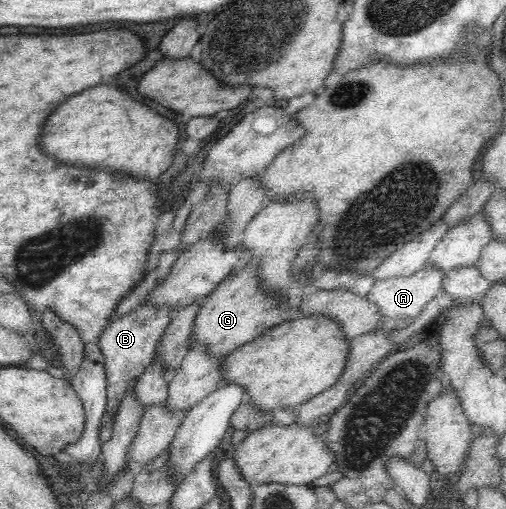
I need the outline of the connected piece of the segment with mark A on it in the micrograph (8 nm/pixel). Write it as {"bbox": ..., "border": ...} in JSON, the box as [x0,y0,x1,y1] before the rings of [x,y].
{"bbox":[367,264,444,326],"border":[[[425,264],[420,270],[408,276],[390,277],[374,282],[367,296],[377,304],[382,320],[397,322],[400,326],[412,322],[425,308],[427,303],[438,295],[441,289],[441,279],[444,273],[433,264]]]}

